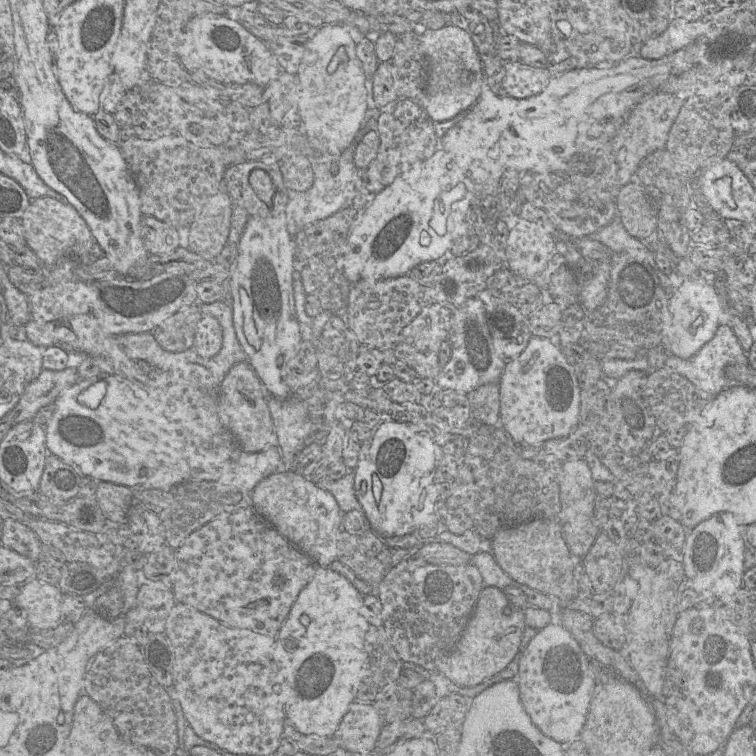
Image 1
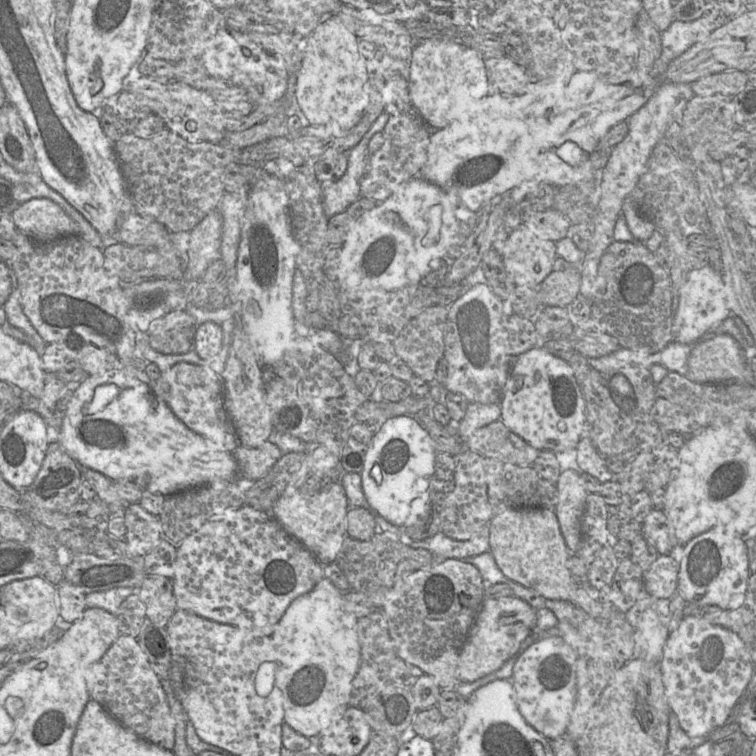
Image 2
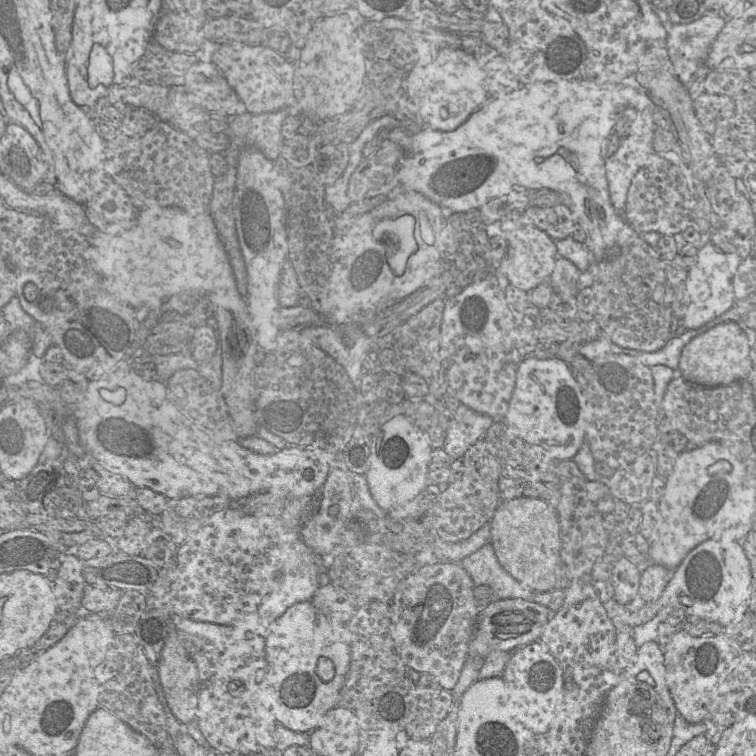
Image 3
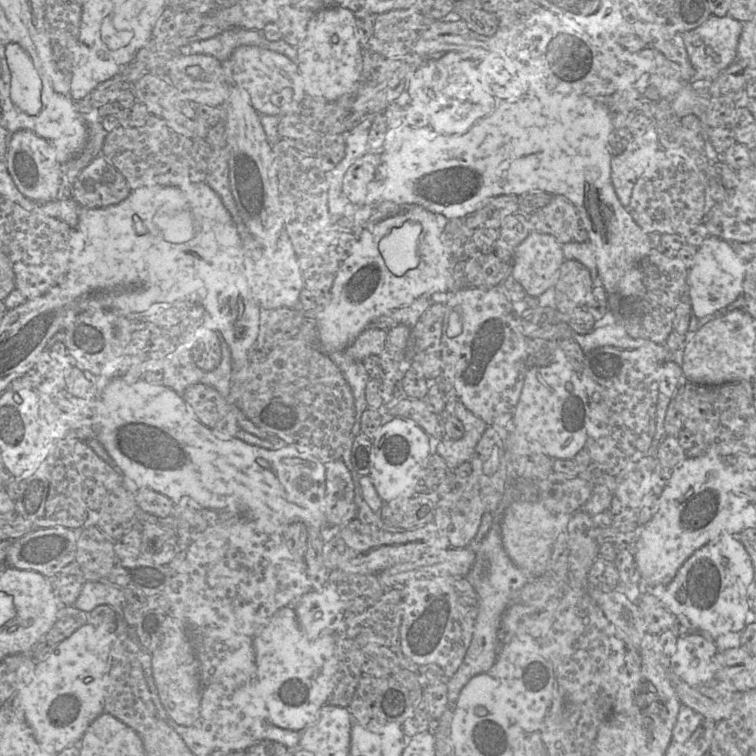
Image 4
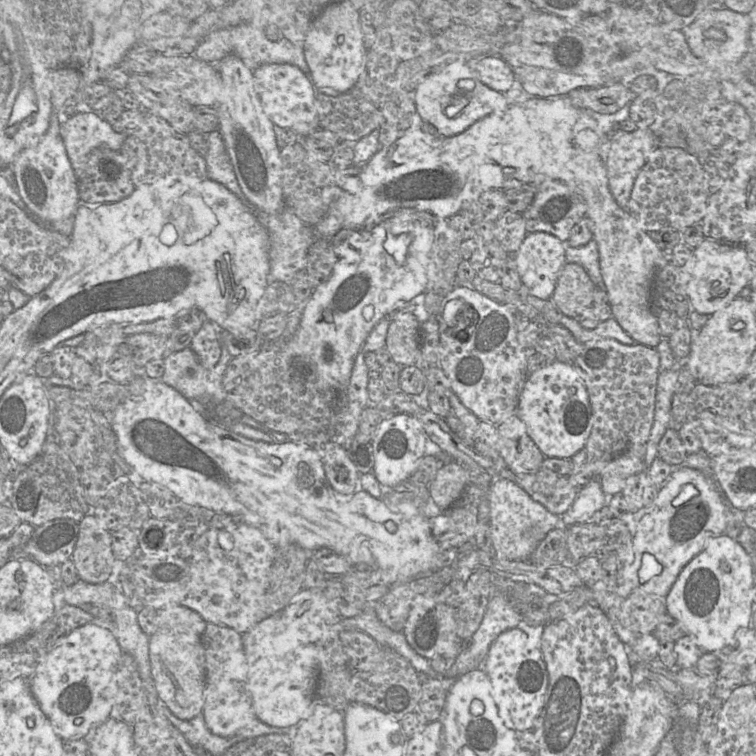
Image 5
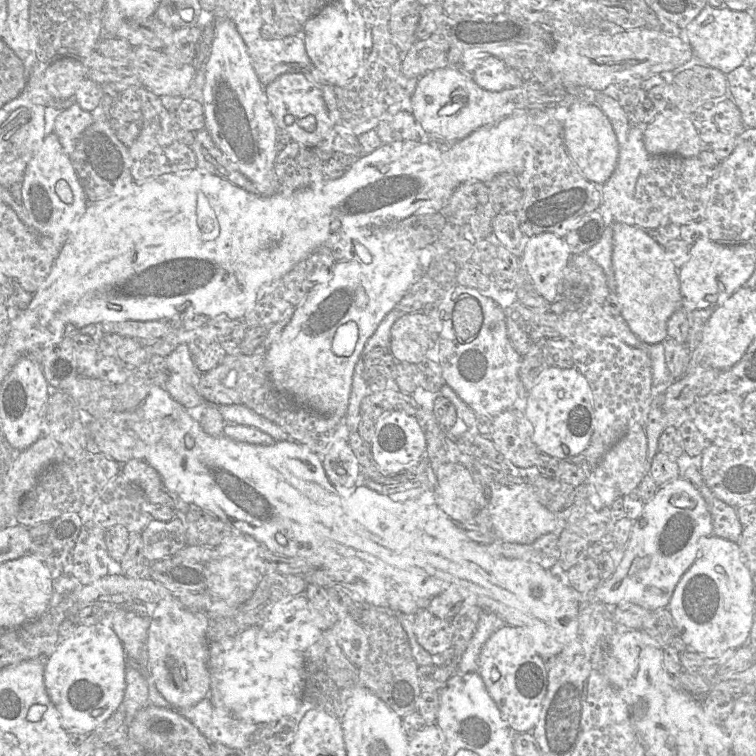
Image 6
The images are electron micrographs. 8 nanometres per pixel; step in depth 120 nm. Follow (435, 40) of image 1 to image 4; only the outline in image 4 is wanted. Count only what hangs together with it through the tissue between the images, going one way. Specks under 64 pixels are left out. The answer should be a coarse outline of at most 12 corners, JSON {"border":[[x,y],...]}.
{"border":[[462,54],[414,73],[430,130],[463,133],[497,106]]}

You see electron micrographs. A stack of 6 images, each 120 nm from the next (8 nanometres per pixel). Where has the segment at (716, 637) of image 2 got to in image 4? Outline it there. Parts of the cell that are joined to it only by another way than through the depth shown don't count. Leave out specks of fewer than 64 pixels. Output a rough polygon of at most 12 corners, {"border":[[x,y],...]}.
{"border":[[704,633],[678,637],[669,672],[712,683],[718,651]]}

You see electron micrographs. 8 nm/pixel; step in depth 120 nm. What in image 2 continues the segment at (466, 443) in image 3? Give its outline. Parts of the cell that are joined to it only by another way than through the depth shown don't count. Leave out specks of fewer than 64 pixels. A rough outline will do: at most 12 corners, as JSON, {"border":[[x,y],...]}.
{"border":[[469,402],[455,423],[462,441],[476,429],[500,420],[500,402]]}

